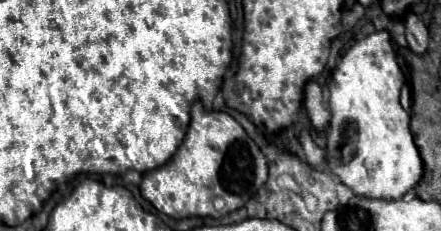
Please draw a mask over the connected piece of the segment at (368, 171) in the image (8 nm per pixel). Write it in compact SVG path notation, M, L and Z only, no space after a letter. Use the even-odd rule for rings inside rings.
M387 30L373 32L361 40L357 40L335 66L333 80L329 82L329 134L327 134L327 164L329 170L355 194L367 198L383 198L397 200L405 192L409 192L423 174L423 160L413 142L413 134L409 128L409 114L399 104L399 92L405 84L405 76L395 58L393 38Z

